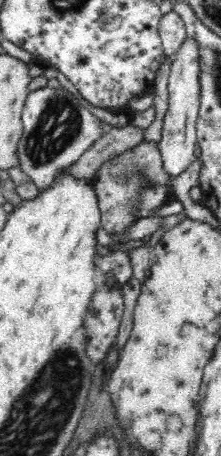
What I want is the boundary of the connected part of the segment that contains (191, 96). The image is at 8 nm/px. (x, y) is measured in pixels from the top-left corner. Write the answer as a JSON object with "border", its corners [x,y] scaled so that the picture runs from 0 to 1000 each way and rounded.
{"border":[[[842,77],[810,99],[778,138],[756,184],[760,243],[738,261],[733,303],[715,327],[747,379],[801,386],[860,371],[878,355],[891,314],[887,274],[905,235],[905,96],[887,83]]]}

